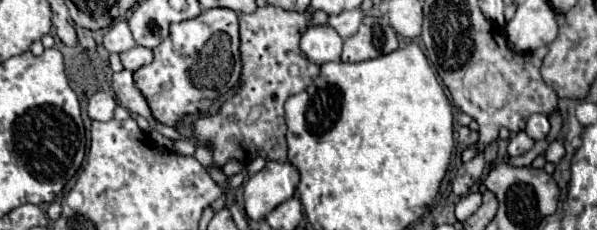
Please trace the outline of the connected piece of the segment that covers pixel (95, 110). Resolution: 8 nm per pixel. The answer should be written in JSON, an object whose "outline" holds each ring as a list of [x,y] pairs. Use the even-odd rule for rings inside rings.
{"outline":[[[98,91],[90,97],[88,115],[94,121],[110,121],[114,117],[114,109],[116,109],[116,101],[114,101],[112,95],[108,95],[104,91]]]}

